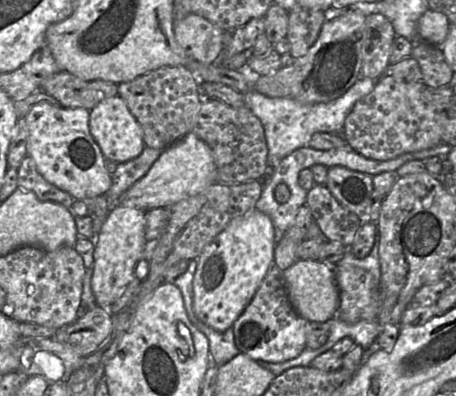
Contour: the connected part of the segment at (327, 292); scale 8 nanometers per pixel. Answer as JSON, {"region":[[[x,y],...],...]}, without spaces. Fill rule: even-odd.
{"region":[[[298,259],[282,274],[289,301],[302,318],[310,322],[329,322],[337,317],[339,289],[335,280],[334,266],[321,260]]]}

